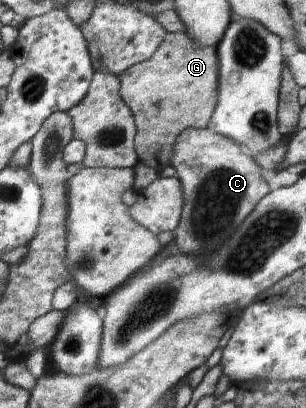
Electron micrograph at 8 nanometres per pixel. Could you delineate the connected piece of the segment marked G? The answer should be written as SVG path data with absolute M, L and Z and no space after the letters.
M171 32L151 58L135 66L128 66L119 78L120 95L125 103L129 103L129 107L133 107L133 111L137 111L136 127L141 127L141 135L137 135L137 155L141 163L152 167L159 174L172 162L174 147L181 133L189 128L201 129L211 126L220 89L220 58L217 48L199 47L196 39L187 35L187 32Z

